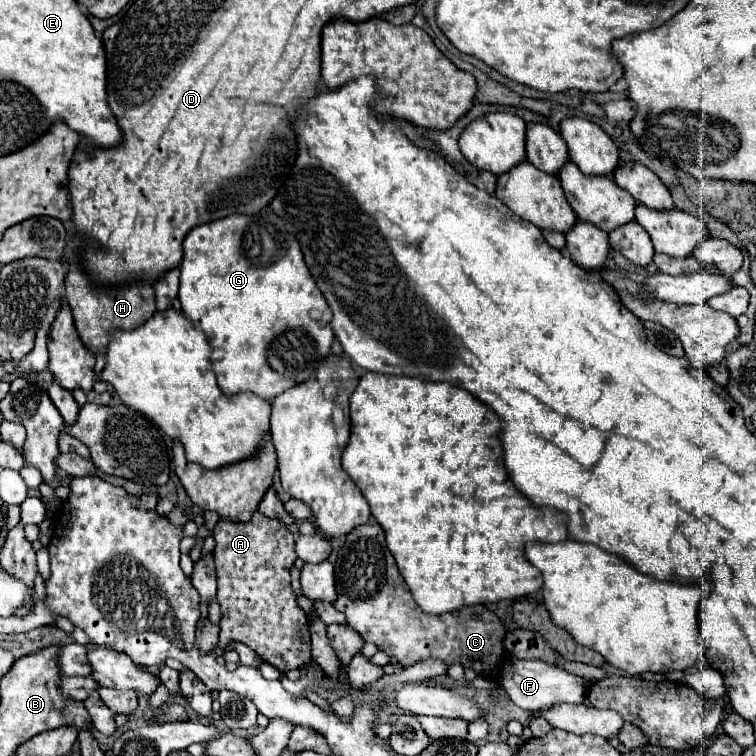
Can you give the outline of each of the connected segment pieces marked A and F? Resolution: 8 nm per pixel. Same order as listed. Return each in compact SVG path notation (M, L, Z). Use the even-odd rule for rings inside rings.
M255 512L253 518L245 524L219 520L213 530L213 538L215 538L213 556L217 570L217 602L221 606L221 622L219 622L221 644L227 646L227 642L231 640L243 642L249 648L253 648L261 656L261 660L273 664L281 672L307 666L311 662L309 618L297 604L297 596L291 590L291 578L289 578L289 570L297 558L293 550L295 544L293 534L279 520Z
M509 658L499 670L499 684L505 688L509 698L527 712L541 712L557 704L581 704L585 702L585 688L589 682L585 678L573 676L557 666L551 666L541 660L517 660Z

